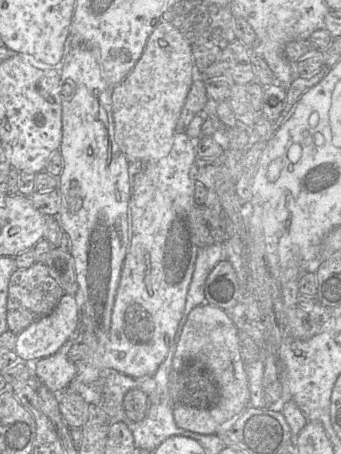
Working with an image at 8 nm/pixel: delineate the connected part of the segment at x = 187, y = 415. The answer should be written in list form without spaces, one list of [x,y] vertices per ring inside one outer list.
[[[203,303],[191,310],[173,355],[172,370],[180,372],[189,361],[200,364],[213,379],[218,390],[218,402],[209,409],[178,404],[173,409],[175,423],[179,428],[194,433],[216,434],[222,424],[231,421],[250,406],[239,331],[227,312],[209,303]]]

